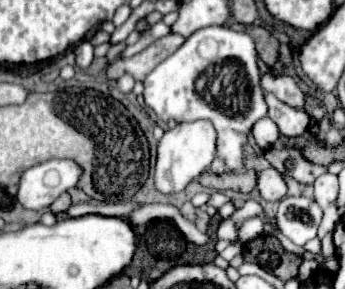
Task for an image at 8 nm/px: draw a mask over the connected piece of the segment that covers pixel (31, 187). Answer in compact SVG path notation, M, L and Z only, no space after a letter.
M48 160L26 170L20 178L16 200L28 210L48 208L62 192L74 188L82 168L74 160Z

